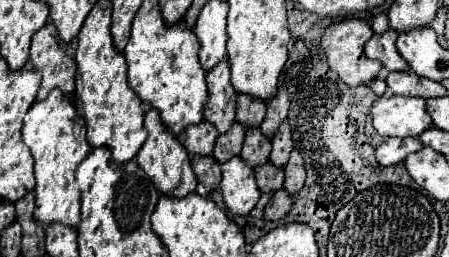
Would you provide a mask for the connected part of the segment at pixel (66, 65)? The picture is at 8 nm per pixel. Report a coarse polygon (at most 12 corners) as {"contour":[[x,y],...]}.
{"contour":[[48,22],[32,38],[30,62],[42,74],[36,100],[58,88],[74,94],[74,50]]}

